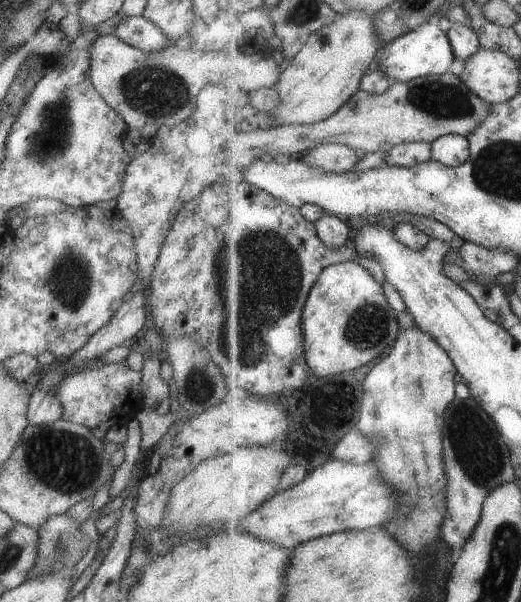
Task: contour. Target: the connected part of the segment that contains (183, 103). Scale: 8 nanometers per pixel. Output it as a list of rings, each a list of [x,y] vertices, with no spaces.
[[[108,34],[105,36],[97,35],[95,40],[92,40],[92,43],[89,45],[89,62],[90,62],[90,77],[92,85],[94,89],[100,94],[100,97],[104,99],[104,101],[123,119],[127,129],[125,131],[124,138],[127,137],[127,131],[129,129],[141,129],[143,125],[166,125],[166,127],[174,127],[178,125],[181,121],[184,121],[189,114],[191,114],[194,110],[194,98],[196,94],[200,91],[201,87],[204,87],[206,84],[212,84],[222,89],[240,89],[249,92],[258,91],[259,89],[264,88],[272,88],[276,85],[276,82],[280,79],[280,74],[283,72],[280,69],[280,65],[272,59],[270,54],[254,54],[254,55],[246,55],[242,52],[213,52],[213,51],[202,51],[202,50],[183,50],[177,48],[174,45],[168,45],[161,50],[151,51],[151,52],[143,52],[140,51],[137,47],[128,45],[123,41],[120,41],[116,36],[112,34]]]

